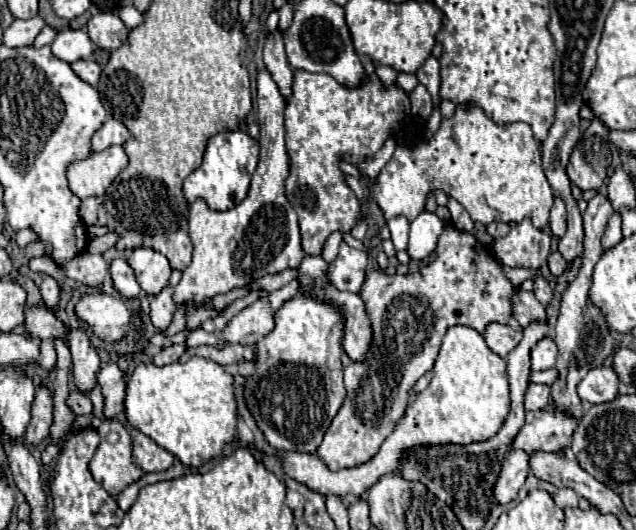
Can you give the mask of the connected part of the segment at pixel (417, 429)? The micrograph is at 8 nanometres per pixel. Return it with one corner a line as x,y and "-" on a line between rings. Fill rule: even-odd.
452,326
448,328
436,364
432,368
432,380
424,392
416,396
414,402
408,404
404,418
394,428
394,432
384,440
380,452
366,464
356,468
346,468
338,472
330,472
322,460
314,454
302,452
286,452
280,456
282,470
306,484
310,490
320,494
338,494
338,496
360,496
382,476
396,472
400,466
400,458
404,450
412,446
420,446
420,442
434,444
472,444
480,440
492,438
504,424
510,412
510,392
508,392
508,376
506,362
494,354
480,332
468,326

